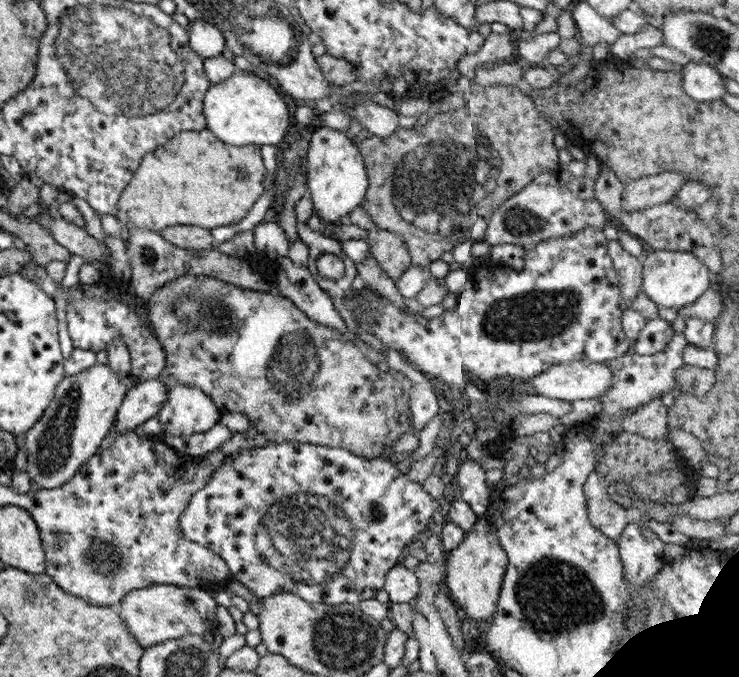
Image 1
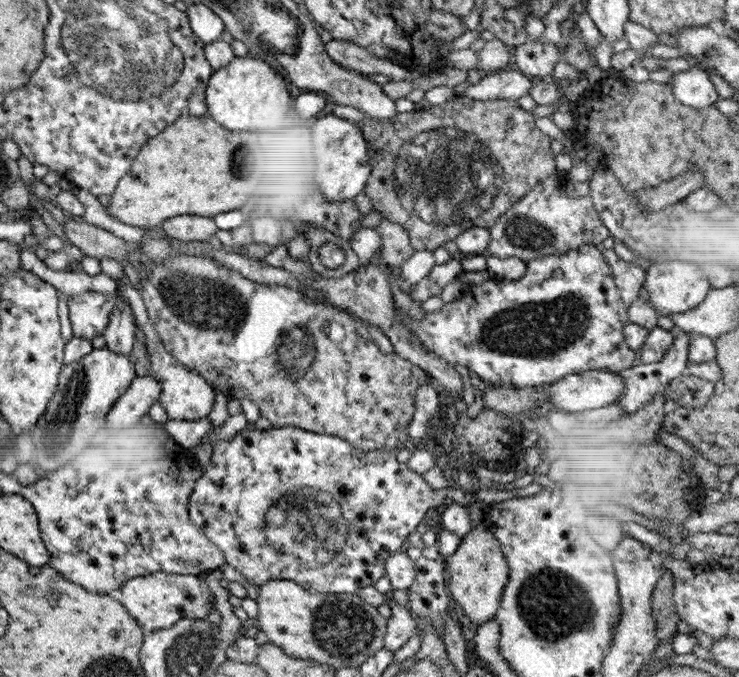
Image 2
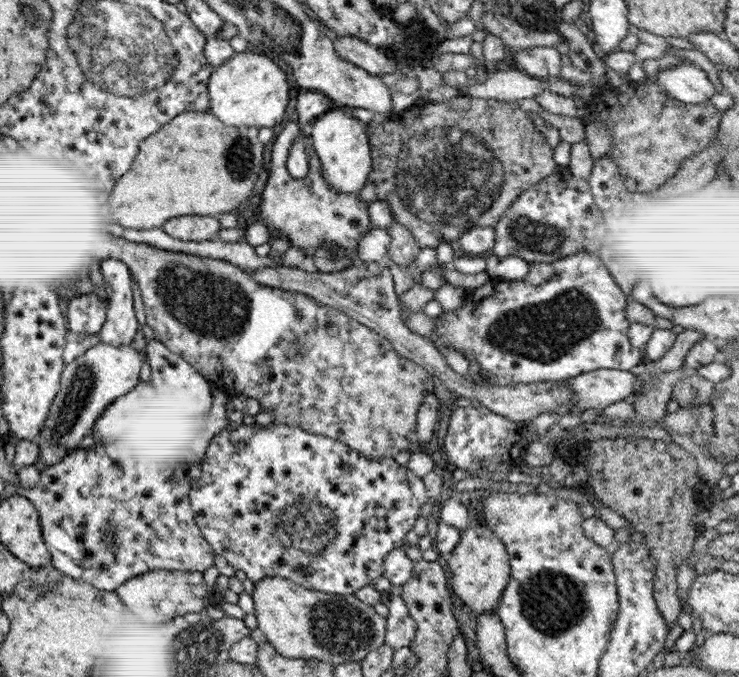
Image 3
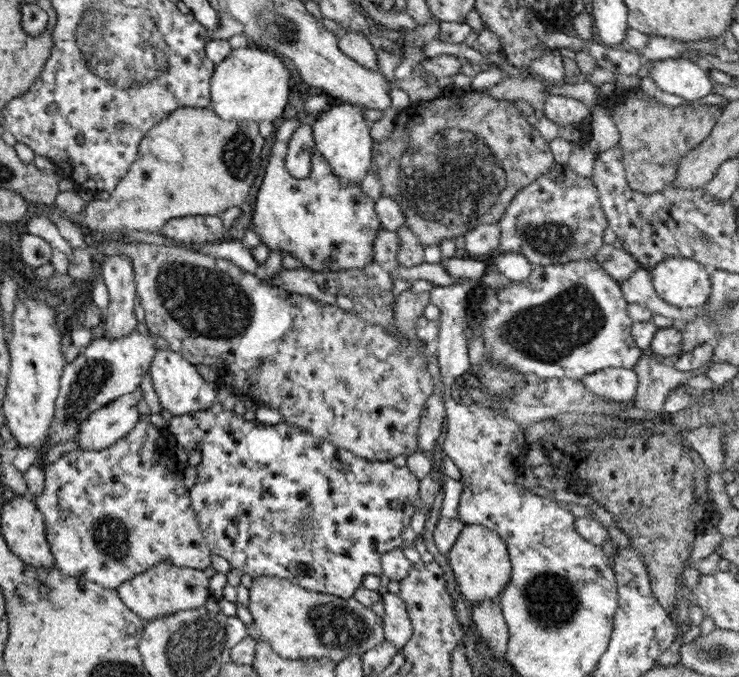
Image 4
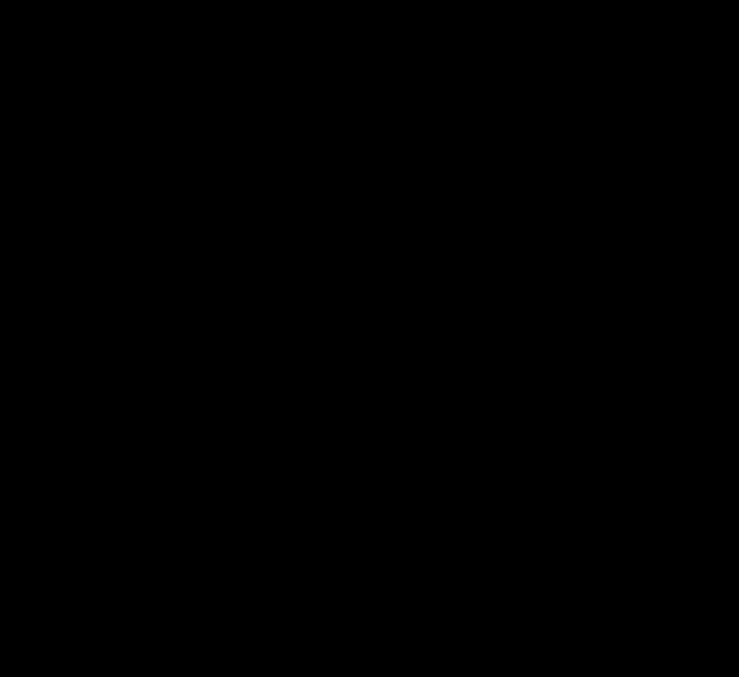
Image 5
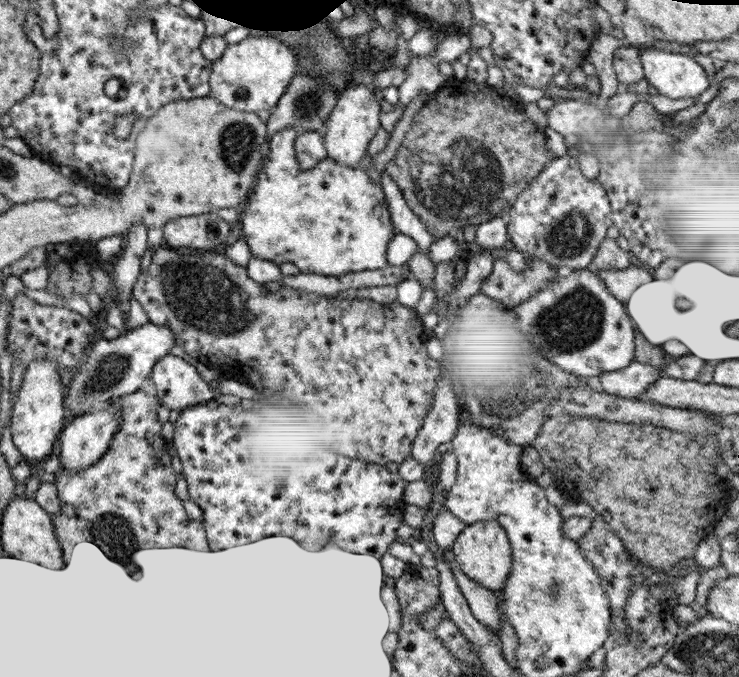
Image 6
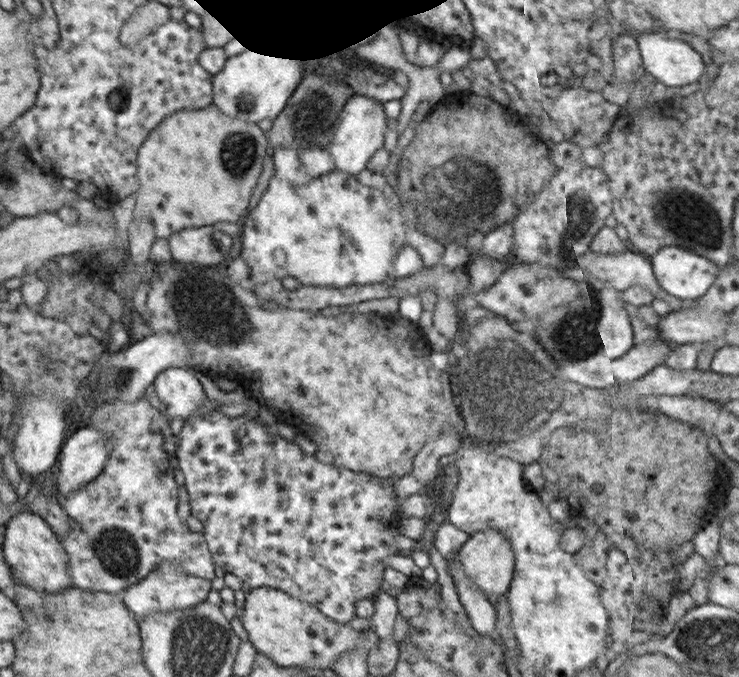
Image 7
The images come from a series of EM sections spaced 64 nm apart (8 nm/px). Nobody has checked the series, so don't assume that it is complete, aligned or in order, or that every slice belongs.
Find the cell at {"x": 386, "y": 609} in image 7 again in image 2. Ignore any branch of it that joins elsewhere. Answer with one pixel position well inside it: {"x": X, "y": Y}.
{"x": 400, "y": 626}

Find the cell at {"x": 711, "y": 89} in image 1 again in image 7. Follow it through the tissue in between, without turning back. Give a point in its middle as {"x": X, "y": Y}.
{"x": 666, "y": 57}

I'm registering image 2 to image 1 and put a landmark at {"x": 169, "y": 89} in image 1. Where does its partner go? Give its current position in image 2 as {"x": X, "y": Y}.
{"x": 170, "y": 78}

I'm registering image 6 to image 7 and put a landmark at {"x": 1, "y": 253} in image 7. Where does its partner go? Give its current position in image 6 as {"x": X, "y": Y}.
{"x": 0, "y": 240}

